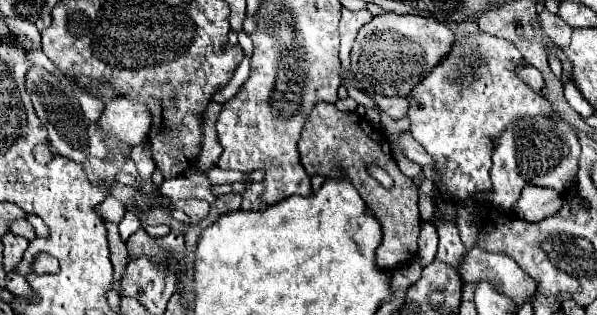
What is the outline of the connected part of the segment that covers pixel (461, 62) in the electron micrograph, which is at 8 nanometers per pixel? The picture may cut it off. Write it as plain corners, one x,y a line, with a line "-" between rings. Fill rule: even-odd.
486,33
470,35
464,39
456,39
450,55
440,65
436,65
434,71
420,85
414,87
414,91
408,97
410,99
410,111
408,111
410,133
434,160
434,165
427,166
424,170
426,178
434,181
438,191
450,193
450,197
454,197
456,201
464,201
476,193
492,189
490,155
492,155
496,137
506,127
512,127
526,117
550,115
558,119
558,115
552,111
552,105
514,75
514,69
522,65
524,65
524,59
520,51
514,45
510,45
510,41
504,41

